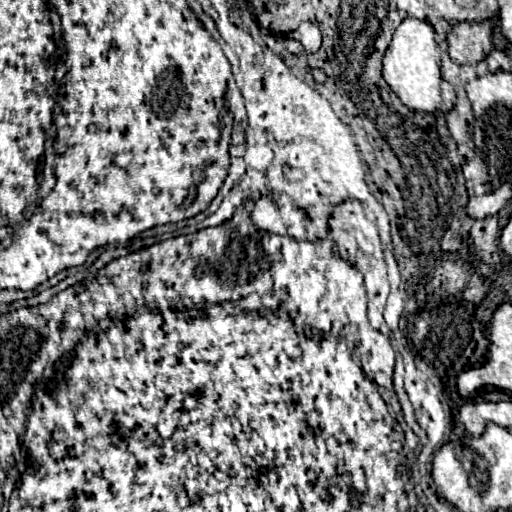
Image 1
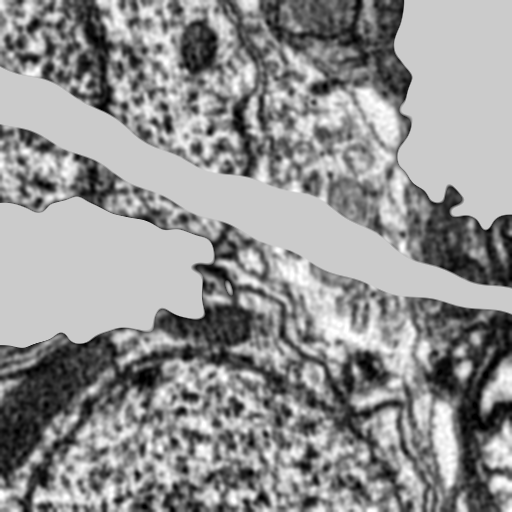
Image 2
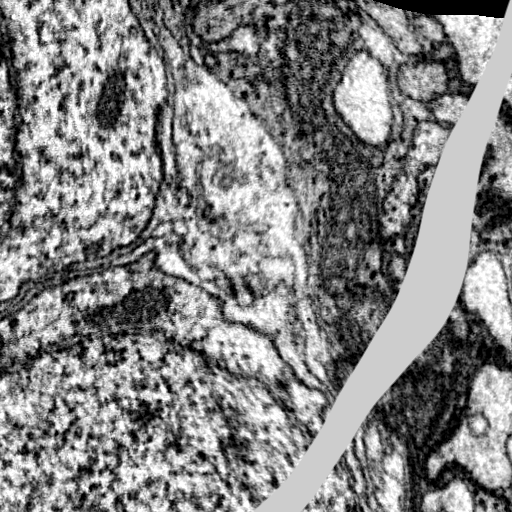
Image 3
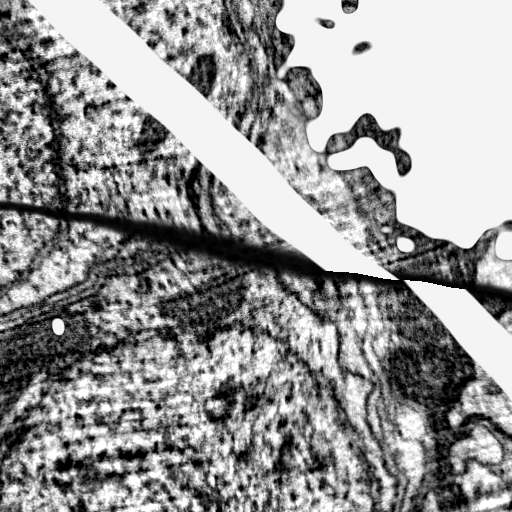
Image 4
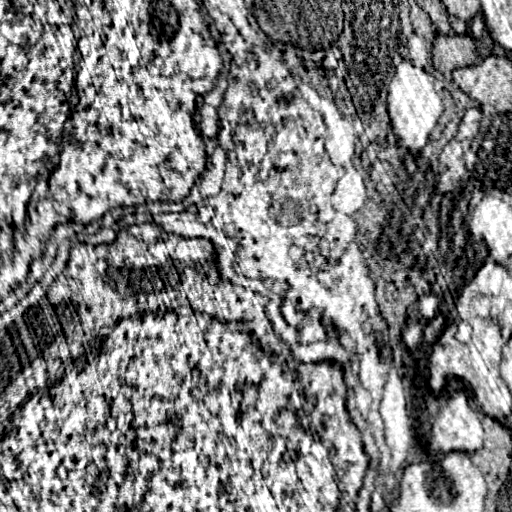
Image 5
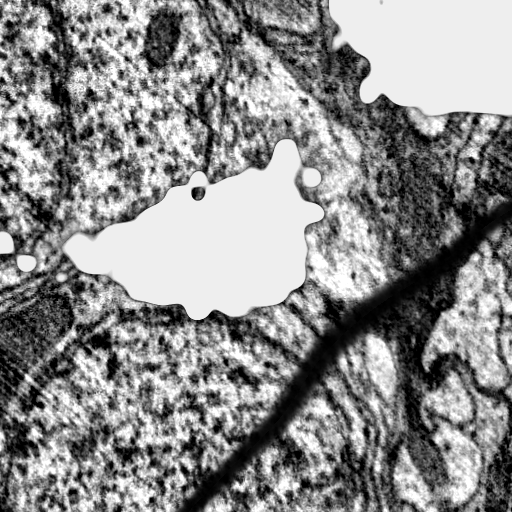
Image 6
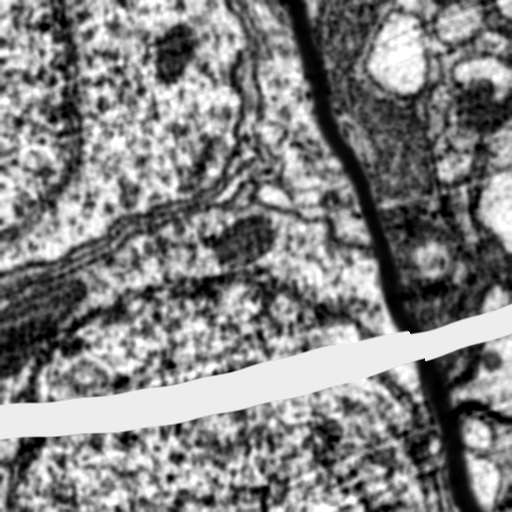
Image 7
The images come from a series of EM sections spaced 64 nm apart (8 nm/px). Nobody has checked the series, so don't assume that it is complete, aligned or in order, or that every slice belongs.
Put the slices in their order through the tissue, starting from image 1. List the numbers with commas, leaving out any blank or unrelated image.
1, 7, 3, 4, 6, 2, 5

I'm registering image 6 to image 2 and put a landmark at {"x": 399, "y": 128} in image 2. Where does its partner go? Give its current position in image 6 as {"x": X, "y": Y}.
{"x": 361, "y": 140}

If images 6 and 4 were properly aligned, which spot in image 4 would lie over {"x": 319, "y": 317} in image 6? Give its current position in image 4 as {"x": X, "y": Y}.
{"x": 315, "y": 311}

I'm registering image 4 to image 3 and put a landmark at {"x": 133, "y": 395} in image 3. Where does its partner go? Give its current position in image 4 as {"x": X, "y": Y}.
{"x": 218, "y": 394}

